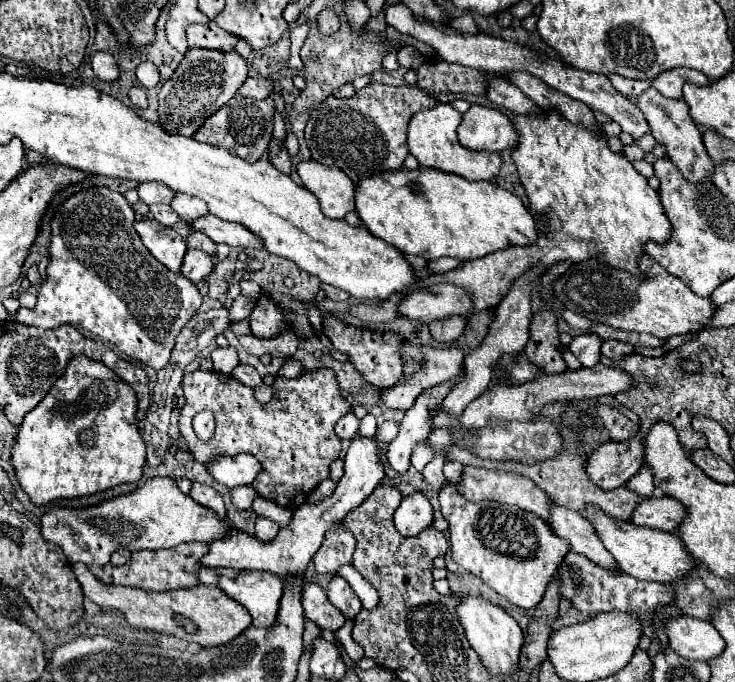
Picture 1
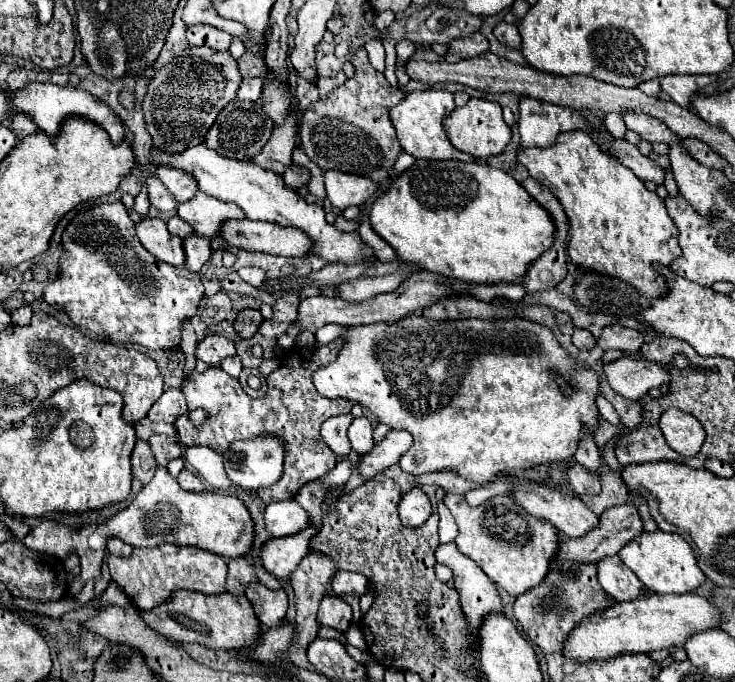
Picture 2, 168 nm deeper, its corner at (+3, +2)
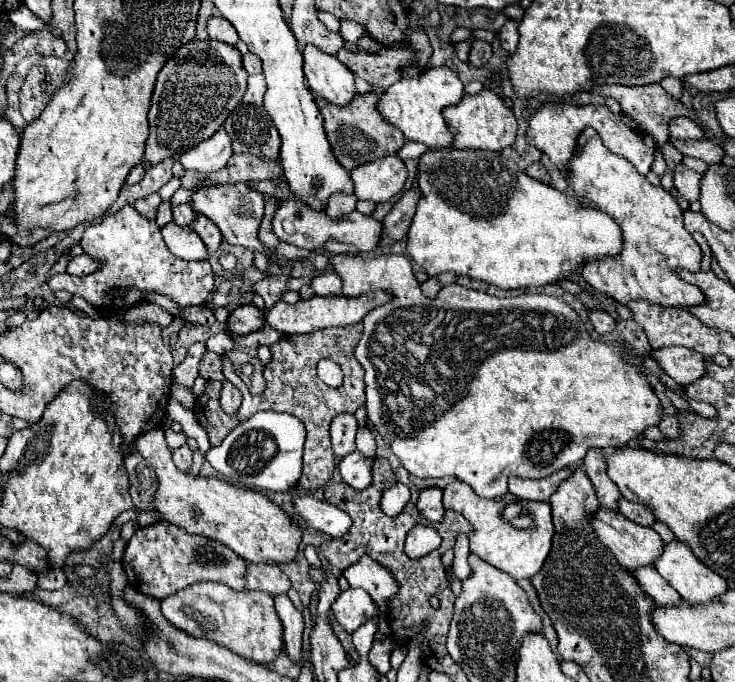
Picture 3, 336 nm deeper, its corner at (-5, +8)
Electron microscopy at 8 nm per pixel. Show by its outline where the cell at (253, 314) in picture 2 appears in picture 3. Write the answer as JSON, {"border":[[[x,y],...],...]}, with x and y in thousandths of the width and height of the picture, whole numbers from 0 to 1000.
{"border":[[[328,447],[309,465],[312,491],[339,491],[361,477],[361,462],[347,447]]]}

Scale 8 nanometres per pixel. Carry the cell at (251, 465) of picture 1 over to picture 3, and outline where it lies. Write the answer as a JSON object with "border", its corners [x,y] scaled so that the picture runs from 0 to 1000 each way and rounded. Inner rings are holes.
{"border":[[[352,603],[333,620],[322,623],[295,655],[287,655],[279,664],[279,673],[287,679],[293,691],[298,691],[306,702],[317,708],[328,708],[333,714],[344,717],[363,717],[388,723],[404,714],[410,699],[410,670],[412,670],[412,647],[415,647],[415,623],[410,614],[393,606],[377,606],[377,603]],[[363,644],[371,644],[374,664],[355,676],[358,650]]]}

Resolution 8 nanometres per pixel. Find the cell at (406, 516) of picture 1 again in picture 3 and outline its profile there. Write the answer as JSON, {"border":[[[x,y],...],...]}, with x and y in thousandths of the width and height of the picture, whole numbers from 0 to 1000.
{"border":[[[584,714],[584,717],[576,717],[570,723],[570,735],[567,735],[567,746],[570,752],[584,761],[584,764],[600,764],[603,755],[605,755],[605,743],[600,738],[600,729],[603,729],[603,720],[597,714]]]}

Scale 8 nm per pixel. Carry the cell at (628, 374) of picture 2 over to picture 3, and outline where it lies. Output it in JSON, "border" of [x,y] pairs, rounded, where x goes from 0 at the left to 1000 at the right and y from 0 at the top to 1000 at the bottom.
{"border":[[[905,509],[888,515],[888,526],[924,565],[937,565],[959,550],[959,521],[932,509]]]}

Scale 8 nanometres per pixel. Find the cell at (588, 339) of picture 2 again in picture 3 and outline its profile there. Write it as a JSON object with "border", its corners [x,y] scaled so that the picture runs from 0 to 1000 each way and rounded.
{"border":[[[801,456],[801,468],[815,491],[829,491],[839,477],[839,471],[826,456]]]}

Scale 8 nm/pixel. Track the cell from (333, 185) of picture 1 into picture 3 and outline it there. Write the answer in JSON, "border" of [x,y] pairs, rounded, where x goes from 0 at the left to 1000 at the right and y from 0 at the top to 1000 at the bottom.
{"border":[[[535,224],[480,248],[478,262],[483,268],[486,292],[521,298],[546,283],[554,262],[554,245],[548,233],[540,233],[540,227]]]}

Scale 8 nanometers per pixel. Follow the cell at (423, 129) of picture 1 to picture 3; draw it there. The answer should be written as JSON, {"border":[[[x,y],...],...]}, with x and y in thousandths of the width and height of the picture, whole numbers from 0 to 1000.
{"border":[[[581,98],[570,113],[546,113],[540,122],[527,128],[513,148],[513,160],[527,180],[537,183],[551,198],[551,204],[578,210],[589,218],[603,218],[614,213],[616,198],[608,192],[600,160],[624,151],[630,139],[630,122],[611,98]]]}

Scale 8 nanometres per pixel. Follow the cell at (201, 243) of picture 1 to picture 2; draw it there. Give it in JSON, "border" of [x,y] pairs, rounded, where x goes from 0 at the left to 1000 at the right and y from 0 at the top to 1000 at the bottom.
{"border":[[[238,315],[238,318],[233,318],[233,321],[227,324],[227,333],[230,333],[230,339],[233,339],[235,345],[241,345],[241,348],[257,348],[257,345],[263,345],[263,342],[265,342],[265,339],[263,339],[263,333],[260,333],[254,324],[244,321],[241,315]]]}

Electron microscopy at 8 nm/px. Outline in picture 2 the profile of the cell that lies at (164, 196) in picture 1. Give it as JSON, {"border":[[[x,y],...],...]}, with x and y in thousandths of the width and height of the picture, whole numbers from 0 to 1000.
{"border":[[[216,245],[211,251],[214,262],[227,274],[230,283],[235,283],[235,289],[244,298],[252,298],[257,292],[265,289],[268,283],[268,271],[263,268],[263,260],[254,254],[246,254],[241,248],[230,248],[230,245]]]}

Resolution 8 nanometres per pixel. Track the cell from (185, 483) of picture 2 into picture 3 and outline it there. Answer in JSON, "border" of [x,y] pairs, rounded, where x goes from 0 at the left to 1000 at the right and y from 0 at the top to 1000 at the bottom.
{"border":[[[246,652],[244,658],[235,661],[235,679],[246,688],[246,691],[254,691],[260,685],[260,670],[263,670],[263,661],[257,652]]]}

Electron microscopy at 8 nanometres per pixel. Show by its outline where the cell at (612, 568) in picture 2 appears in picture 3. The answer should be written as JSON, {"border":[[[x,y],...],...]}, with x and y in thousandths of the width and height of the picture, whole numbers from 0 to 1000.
{"border":[[[872,831],[861,837],[861,843],[867,846],[869,858],[891,878],[894,887],[927,887],[929,884],[927,872],[921,872],[921,867],[888,831]]]}

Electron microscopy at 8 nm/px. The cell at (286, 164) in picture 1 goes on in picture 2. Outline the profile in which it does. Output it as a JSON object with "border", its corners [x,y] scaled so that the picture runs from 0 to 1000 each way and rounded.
{"border":[[[397,239],[385,255],[388,270],[399,277],[418,271],[422,261],[420,249],[401,239]]]}

